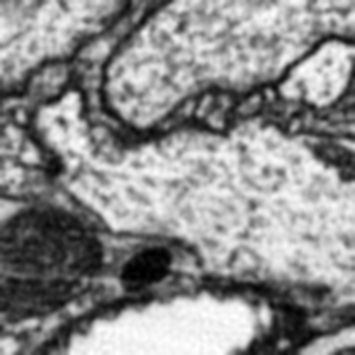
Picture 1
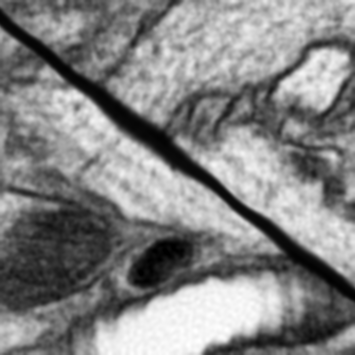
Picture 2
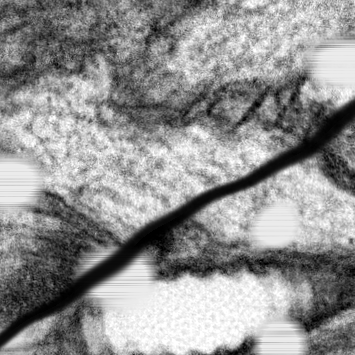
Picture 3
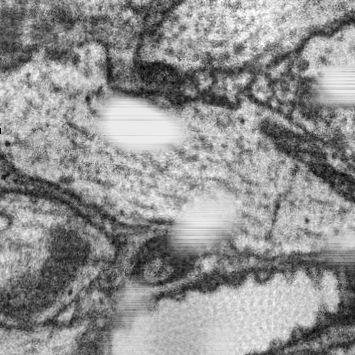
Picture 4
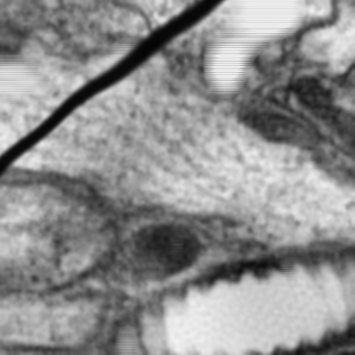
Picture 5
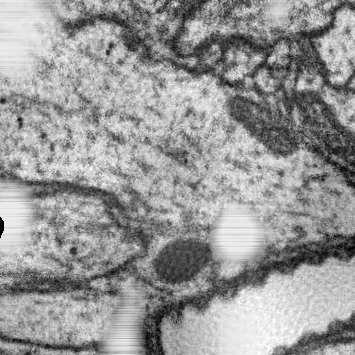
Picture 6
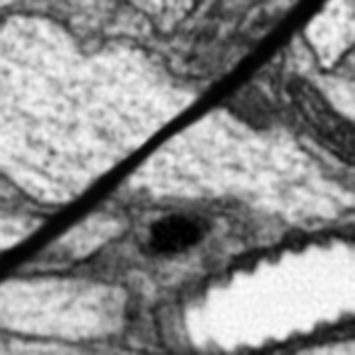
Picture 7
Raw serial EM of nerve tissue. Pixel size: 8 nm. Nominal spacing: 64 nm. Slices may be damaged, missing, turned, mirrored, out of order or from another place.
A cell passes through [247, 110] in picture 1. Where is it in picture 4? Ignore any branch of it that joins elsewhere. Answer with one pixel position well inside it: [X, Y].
[262, 89]

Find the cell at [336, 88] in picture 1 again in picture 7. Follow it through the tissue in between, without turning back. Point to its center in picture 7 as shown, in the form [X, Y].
[335, 26]

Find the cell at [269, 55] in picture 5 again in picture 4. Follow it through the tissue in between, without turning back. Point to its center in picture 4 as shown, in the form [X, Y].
[276, 71]

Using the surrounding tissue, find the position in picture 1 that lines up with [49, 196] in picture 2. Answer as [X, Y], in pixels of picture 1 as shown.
[42, 203]

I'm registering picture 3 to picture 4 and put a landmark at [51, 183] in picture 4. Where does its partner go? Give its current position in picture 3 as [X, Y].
[57, 195]

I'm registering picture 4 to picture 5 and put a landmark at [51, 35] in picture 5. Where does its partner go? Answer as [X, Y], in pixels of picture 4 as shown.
[46, 22]

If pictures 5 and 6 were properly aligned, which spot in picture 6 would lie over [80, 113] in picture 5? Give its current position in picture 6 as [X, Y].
[90, 126]

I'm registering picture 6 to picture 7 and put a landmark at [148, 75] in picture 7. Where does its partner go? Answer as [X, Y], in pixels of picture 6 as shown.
[131, 54]

